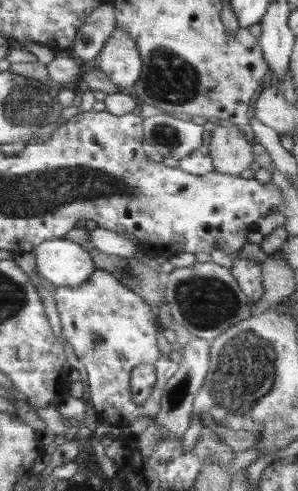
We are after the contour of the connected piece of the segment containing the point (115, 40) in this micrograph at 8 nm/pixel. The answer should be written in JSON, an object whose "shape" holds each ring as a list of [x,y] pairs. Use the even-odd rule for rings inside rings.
{"shape":[[[118,28],[106,41],[95,65],[118,87],[129,90],[140,80],[144,68],[136,39],[128,31]]]}

